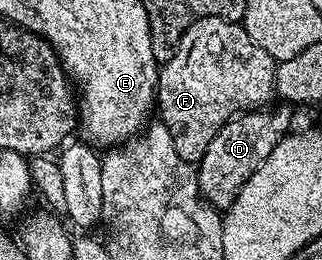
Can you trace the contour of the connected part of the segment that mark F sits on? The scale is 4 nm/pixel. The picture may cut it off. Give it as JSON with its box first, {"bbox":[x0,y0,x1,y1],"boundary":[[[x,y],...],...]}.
{"bbox":[157,16,277,165],"boundary":[[[206,16],[190,24],[173,58],[159,69],[157,116],[159,112],[158,119],[173,134],[177,154],[198,165],[221,126],[241,112],[266,109],[277,96],[276,67],[276,60],[249,38],[242,23]]]}

